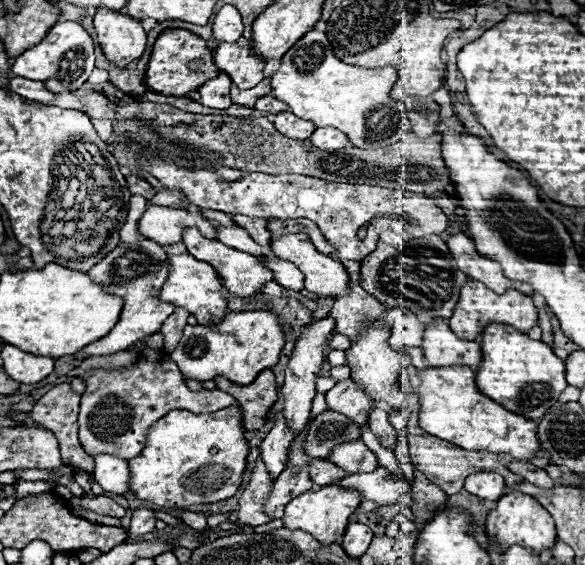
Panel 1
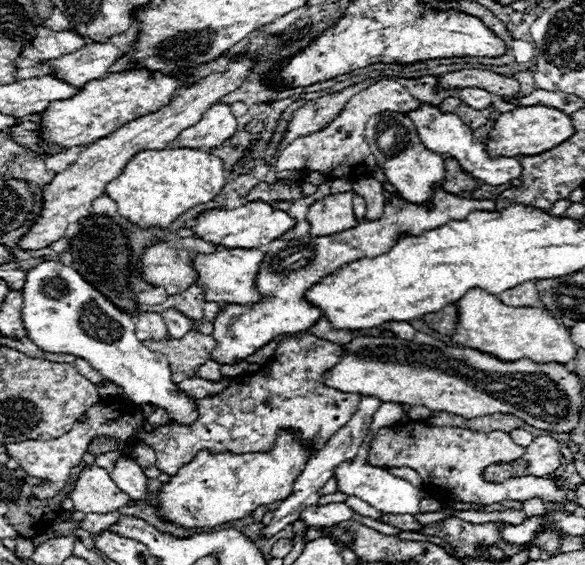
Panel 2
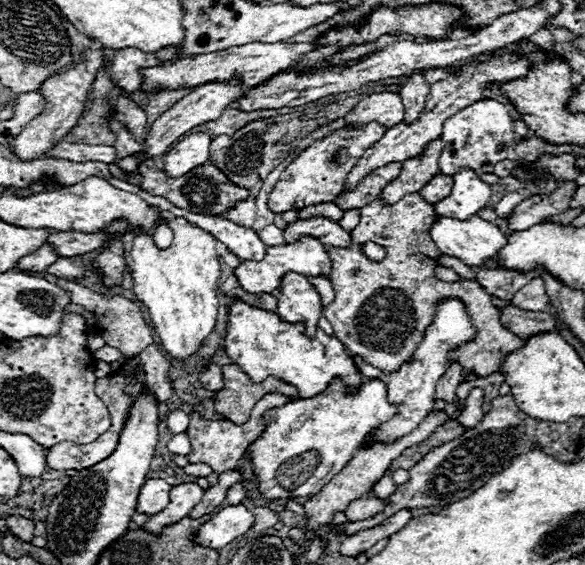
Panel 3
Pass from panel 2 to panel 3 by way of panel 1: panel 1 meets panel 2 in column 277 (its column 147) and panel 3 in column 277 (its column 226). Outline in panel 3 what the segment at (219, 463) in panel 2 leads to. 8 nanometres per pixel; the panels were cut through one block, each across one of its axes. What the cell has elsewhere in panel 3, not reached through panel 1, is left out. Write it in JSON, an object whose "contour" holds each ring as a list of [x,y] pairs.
{"contour":[[[336,378],[332,386],[312,398],[296,398],[280,408],[274,408],[264,414],[266,430],[250,444],[250,458],[254,464],[254,474],[260,480],[260,492],[266,498],[296,498],[296,496],[312,496],[320,492],[354,456],[360,444],[368,438],[372,430],[376,430],[382,422],[388,422],[398,412],[396,404],[390,404],[386,398],[386,382],[380,378],[372,378],[360,386],[358,392],[350,392],[346,384]]]}

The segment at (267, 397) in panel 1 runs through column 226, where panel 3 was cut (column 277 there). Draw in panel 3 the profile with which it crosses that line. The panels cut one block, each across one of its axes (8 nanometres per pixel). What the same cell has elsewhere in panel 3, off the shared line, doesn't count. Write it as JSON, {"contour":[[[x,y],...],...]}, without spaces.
{"contour":[[[228,364],[222,366],[224,374],[224,390],[216,392],[214,406],[216,410],[226,416],[234,424],[246,424],[250,418],[250,412],[254,404],[268,392],[280,392],[288,398],[296,398],[298,390],[292,388],[286,382],[280,382],[276,378],[268,378],[260,384],[254,384],[246,372],[242,372],[240,366]]]}

